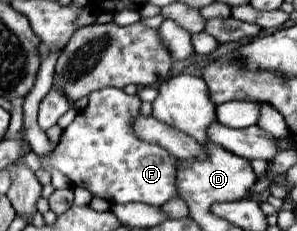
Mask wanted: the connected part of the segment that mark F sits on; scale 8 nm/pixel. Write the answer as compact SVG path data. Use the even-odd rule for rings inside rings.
M106 87L100 91L94 91L90 95L90 103L84 111L76 115L76 119L66 127L66 133L62 133L58 147L50 157L42 157L44 169L58 169L62 171L72 185L86 187L94 197L106 199L110 203L146 203L146 205L164 205L166 201L178 197L176 189L176 159L160 145L152 145L148 141L142 141L134 133L134 119L140 113L140 99L138 95L126 95L122 89Z

